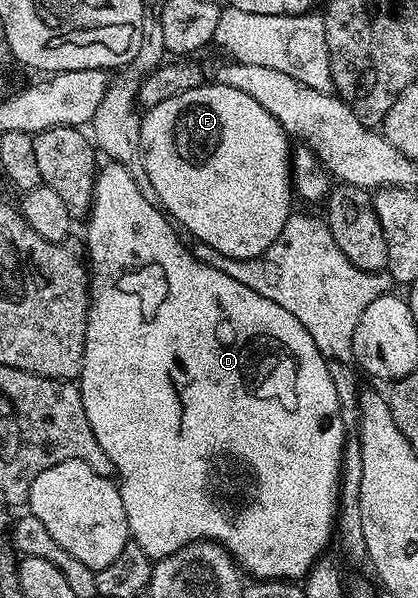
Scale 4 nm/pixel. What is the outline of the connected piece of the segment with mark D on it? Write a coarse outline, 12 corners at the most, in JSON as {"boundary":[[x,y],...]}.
{"boundary":[[118,163],[77,384],[152,559],[306,578],[347,429]]}

